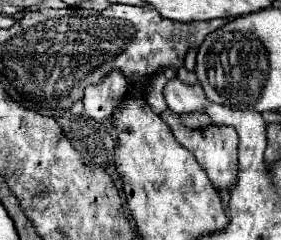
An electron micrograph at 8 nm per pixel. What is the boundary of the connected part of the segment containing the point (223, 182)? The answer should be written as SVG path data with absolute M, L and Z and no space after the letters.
M169 109L161 115L161 119L167 125L171 125L171 129L175 131L175 139L199 159L199 165L205 169L205 173L211 179L211 183L213 183L215 189L231 187L237 181L237 147L239 147L239 135L237 135L237 131L233 127L209 125L205 129L187 129L181 123L179 115L173 113L173 111L169 111Z

